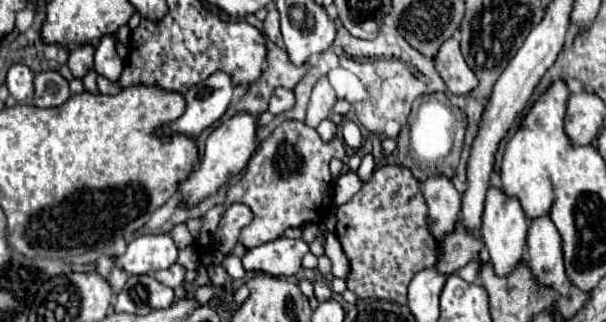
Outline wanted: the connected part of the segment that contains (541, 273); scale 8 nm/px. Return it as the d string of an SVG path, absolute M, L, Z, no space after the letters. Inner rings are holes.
M536 218L530 222L526 262L532 274L536 274L536 286L556 286L566 282L562 240L550 218Z

